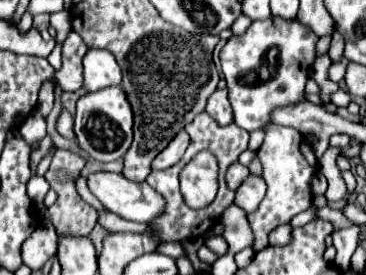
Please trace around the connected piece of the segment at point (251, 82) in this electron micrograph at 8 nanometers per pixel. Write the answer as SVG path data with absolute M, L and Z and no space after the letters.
M268 17L264 21L254 21L244 35L228 39L228 43L220 51L220 63L222 63L226 87L230 91L234 123L238 127L244 127L246 131L260 129L270 121L270 113L276 107L292 105L292 103L298 103L304 99L304 85L310 77L310 69L316 59L316 51L314 51L316 41L318 41L318 37L308 27L296 23L296 19L288 21L282 17Z

